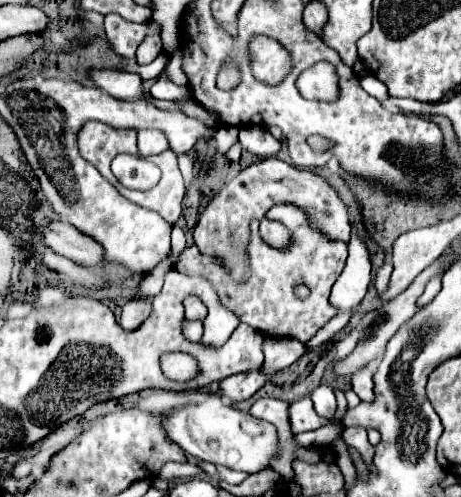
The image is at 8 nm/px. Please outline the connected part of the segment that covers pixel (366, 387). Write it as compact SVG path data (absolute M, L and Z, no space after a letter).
M362 367L362 371L356 371L352 375L352 391L364 403L374 401L374 381L372 381L372 377L374 377L372 367Z

